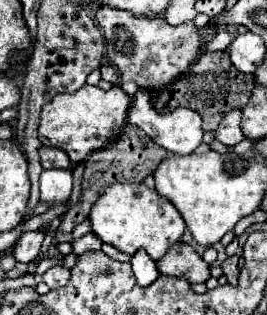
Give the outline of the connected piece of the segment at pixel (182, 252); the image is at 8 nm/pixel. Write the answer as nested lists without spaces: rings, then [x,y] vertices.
[[[184,242],[174,244],[174,248],[170,248],[166,252],[166,256],[156,262],[156,266],[158,266],[160,274],[184,278],[190,284],[206,282],[210,278],[208,264],[194,252],[192,246],[188,246]]]

